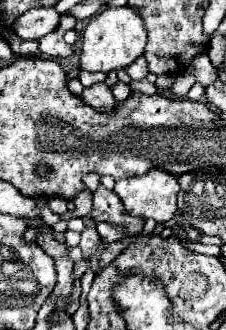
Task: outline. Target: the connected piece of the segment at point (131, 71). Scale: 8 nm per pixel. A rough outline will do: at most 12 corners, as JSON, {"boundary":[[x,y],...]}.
{"boundary":[[145,56],[135,60],[125,68],[133,78],[145,78],[149,68]]}

